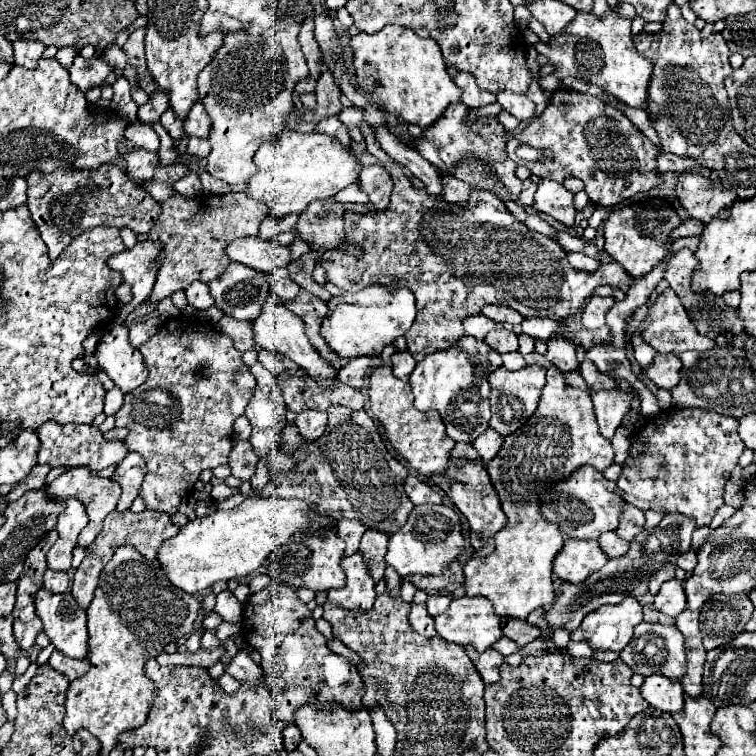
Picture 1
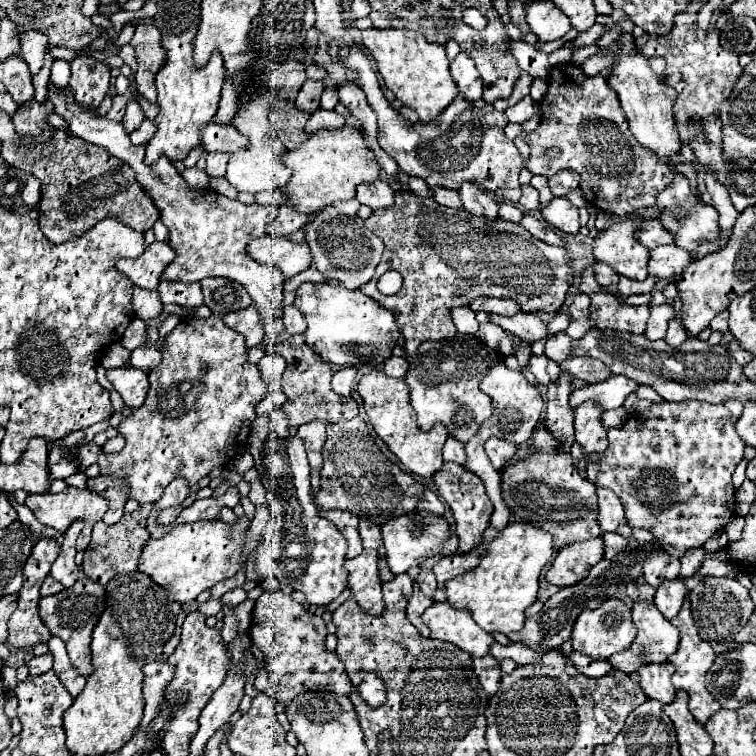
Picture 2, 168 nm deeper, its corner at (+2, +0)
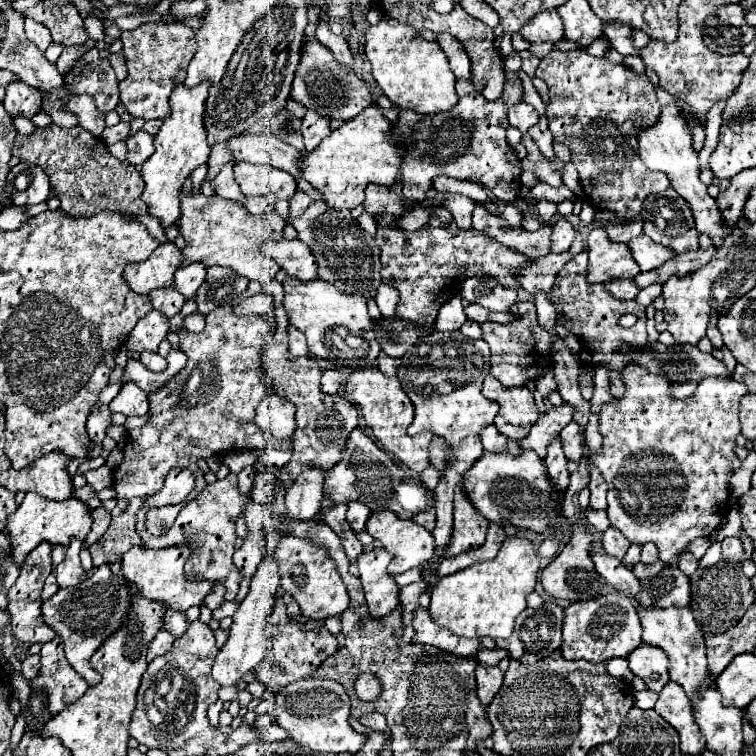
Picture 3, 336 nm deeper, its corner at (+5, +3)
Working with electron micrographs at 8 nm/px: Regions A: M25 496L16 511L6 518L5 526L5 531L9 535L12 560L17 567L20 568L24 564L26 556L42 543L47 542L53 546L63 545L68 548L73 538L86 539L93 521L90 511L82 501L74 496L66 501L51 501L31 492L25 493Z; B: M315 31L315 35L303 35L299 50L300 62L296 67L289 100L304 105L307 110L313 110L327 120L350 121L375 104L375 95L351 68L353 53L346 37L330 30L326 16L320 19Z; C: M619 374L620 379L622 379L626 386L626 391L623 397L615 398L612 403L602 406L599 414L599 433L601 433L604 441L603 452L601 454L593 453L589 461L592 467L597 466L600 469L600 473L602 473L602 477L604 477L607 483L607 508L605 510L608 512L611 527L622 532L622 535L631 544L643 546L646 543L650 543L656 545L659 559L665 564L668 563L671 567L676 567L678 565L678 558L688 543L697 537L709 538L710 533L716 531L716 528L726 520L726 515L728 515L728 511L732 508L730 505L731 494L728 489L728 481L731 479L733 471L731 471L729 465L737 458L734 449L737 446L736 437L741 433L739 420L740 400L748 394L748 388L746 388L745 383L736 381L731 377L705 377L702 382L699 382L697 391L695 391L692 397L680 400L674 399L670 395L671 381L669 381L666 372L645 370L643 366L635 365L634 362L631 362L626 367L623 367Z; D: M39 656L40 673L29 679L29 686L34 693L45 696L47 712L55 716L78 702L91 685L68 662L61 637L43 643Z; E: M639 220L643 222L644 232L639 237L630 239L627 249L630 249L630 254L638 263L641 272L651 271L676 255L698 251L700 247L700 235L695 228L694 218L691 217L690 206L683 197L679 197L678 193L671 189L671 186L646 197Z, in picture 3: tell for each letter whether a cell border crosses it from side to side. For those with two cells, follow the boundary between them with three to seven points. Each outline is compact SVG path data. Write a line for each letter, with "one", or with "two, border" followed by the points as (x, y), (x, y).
A: one
B: two, border (315, 35), (342, 63), (351, 66)
C: one
D: one
E: two, border (643, 234), (665, 246), (675, 255)

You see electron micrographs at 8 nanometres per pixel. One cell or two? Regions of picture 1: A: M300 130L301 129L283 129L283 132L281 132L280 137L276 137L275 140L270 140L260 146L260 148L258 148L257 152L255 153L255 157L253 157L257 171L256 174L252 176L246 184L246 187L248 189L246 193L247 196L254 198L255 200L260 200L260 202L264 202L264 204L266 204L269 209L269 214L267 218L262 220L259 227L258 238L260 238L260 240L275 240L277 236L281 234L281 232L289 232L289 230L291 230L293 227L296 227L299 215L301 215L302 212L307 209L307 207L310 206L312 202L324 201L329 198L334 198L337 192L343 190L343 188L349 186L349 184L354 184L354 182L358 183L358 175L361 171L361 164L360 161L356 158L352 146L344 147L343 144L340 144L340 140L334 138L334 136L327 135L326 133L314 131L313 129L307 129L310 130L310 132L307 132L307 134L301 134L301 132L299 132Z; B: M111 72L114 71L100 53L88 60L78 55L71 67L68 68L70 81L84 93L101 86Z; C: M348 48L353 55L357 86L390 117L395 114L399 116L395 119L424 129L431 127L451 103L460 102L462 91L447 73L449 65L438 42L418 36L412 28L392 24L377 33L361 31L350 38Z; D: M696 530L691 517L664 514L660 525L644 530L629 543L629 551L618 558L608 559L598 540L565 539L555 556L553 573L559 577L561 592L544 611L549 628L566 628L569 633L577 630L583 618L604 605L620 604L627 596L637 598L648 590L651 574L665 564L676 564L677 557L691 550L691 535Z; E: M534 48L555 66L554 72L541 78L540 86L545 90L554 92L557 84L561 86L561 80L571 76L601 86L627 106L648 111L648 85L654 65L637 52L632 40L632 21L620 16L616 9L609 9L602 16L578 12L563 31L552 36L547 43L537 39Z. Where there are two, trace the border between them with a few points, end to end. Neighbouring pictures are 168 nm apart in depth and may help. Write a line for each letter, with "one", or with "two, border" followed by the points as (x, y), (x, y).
A: two, border (268, 214), (274, 217), (281, 217), (291, 213), (298, 215)
B: one
C: one
D: two, border (608, 559), (581, 583), (561, 583)
E: one

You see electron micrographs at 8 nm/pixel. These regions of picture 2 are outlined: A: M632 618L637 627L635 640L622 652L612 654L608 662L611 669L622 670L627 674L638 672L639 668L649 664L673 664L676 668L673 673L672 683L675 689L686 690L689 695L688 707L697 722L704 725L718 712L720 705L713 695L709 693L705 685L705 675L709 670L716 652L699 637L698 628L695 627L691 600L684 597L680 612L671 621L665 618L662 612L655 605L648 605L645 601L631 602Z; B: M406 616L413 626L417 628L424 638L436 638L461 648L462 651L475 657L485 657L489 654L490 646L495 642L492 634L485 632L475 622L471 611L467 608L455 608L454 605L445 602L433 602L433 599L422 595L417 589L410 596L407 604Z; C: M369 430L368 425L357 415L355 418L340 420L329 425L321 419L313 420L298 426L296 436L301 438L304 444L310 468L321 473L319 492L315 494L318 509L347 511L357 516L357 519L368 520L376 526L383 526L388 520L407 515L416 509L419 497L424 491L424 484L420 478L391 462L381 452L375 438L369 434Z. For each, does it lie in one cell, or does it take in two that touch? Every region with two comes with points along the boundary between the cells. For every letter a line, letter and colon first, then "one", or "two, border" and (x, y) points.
A: two, border (671, 621), (678, 630), (679, 641), (676, 652), (668, 659), (669, 662)
B: two, border (433, 602), (421, 614), (421, 618), (428, 628), (430, 636)
C: two, border (326, 425), (325, 441), (321, 448), (322, 466), (320, 471)

